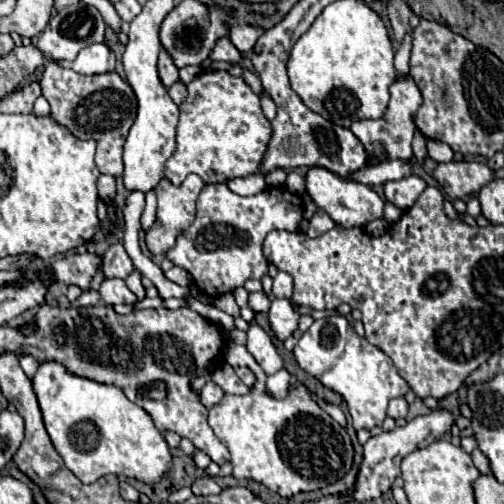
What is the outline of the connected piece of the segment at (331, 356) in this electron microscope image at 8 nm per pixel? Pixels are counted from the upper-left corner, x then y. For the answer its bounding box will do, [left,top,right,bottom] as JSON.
[294,316,410,430]

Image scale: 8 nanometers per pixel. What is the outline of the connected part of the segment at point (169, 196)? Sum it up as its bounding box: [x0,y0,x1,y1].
[146,174,204,254]

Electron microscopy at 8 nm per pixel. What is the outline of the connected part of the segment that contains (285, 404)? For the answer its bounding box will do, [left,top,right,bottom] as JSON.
[208,344,354,498]

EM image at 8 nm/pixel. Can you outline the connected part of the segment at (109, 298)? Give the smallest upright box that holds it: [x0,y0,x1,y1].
[100,278,138,304]

